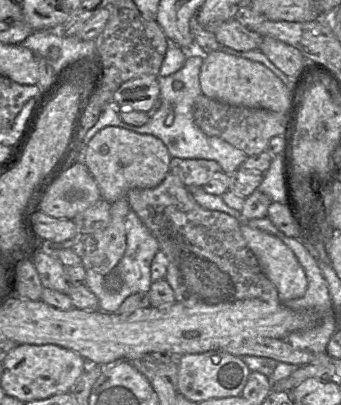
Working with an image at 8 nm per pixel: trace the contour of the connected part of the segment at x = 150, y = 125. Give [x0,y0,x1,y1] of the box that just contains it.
[82,56,248,174]

